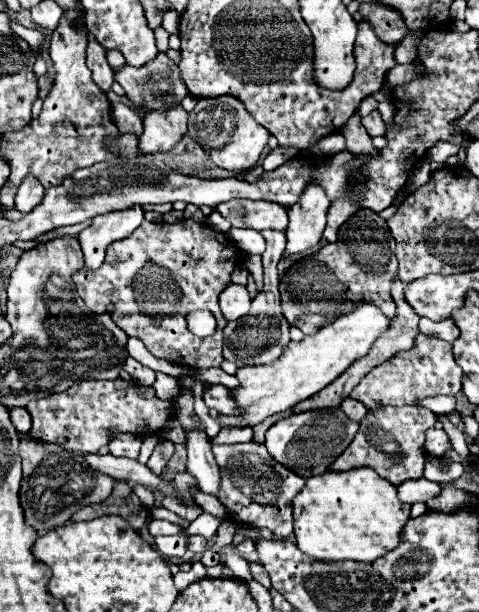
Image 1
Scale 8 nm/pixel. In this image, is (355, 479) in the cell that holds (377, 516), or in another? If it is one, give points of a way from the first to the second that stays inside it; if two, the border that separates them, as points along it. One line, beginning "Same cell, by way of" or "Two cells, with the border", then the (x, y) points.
Same cell, by way of (378, 513)

